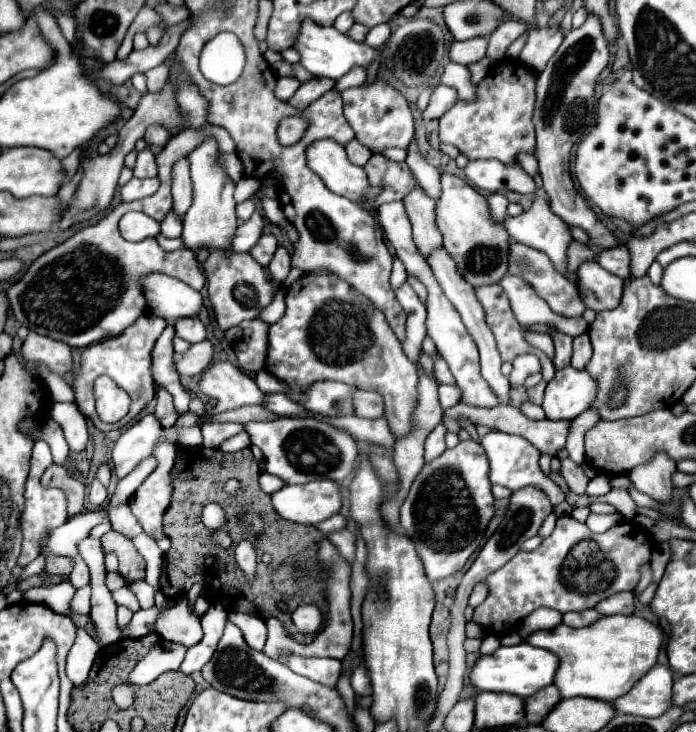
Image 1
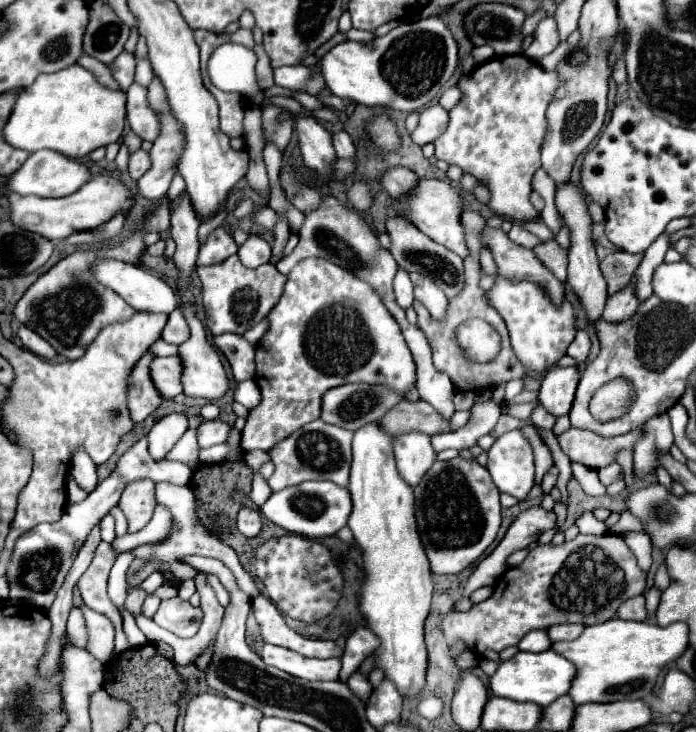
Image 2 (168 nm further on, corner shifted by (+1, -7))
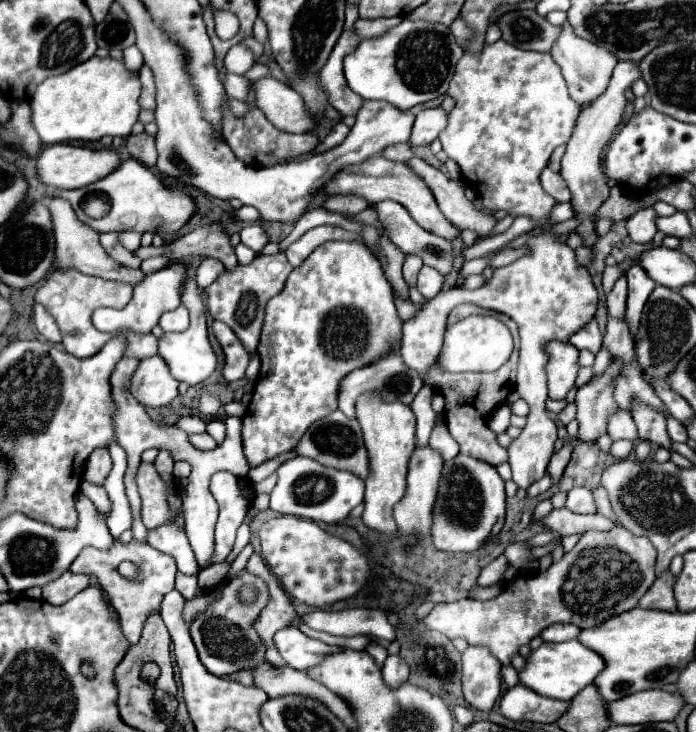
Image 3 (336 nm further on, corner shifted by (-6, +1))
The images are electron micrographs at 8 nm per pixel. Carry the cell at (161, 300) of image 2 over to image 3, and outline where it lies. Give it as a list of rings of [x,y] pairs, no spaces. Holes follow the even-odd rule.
[[[53,196],[49,202],[49,212],[51,212],[51,220],[53,220],[53,232],[55,232],[55,260],[53,260],[53,270],[79,270],[83,274],[91,274],[91,276],[99,276],[105,280],[119,280],[119,282],[129,282],[129,284],[139,284],[143,280],[143,272],[141,270],[131,270],[125,268],[121,264],[117,264],[115,260],[111,260],[107,256],[107,252],[103,250],[103,246],[99,244],[99,232],[95,232],[93,228],[87,228],[81,220],[77,220],[75,210],[71,208],[71,204],[67,204],[67,200]]]

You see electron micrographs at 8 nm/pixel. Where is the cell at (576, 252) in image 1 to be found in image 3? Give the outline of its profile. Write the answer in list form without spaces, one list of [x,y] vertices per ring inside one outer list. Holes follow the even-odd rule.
[[[503,248],[503,250],[499,250],[499,252],[489,260],[489,266],[491,266],[491,268],[501,268],[501,266],[505,266],[505,264],[511,264],[513,260],[517,260],[517,258],[523,256],[523,254],[525,254],[523,248],[519,248],[519,250]]]

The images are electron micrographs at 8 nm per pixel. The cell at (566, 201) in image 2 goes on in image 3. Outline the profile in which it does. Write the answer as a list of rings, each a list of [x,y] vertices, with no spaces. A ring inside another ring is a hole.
[[[619,60],[619,64],[613,70],[609,88],[605,90],[605,94],[595,100],[593,106],[589,106],[587,110],[583,110],[579,114],[577,126],[573,130],[573,136],[567,144],[567,152],[561,160],[561,176],[565,178],[573,198],[571,204],[575,208],[575,218],[581,220],[577,234],[583,238],[585,246],[593,248],[593,244],[597,242],[597,236],[593,232],[593,214],[597,212],[597,208],[609,198],[609,186],[607,186],[607,176],[603,170],[603,150],[607,146],[607,142],[613,138],[615,128],[621,124],[623,120],[623,112],[627,106],[627,96],[625,92],[631,88],[631,84],[635,80],[641,78],[639,72],[639,64],[631,62],[631,60]]]

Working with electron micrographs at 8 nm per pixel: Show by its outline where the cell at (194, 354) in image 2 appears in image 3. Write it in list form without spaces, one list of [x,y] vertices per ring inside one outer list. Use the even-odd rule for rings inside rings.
[[[195,278],[185,282],[183,288],[183,306],[187,310],[191,310],[191,326],[185,332],[165,332],[159,340],[159,356],[165,360],[165,364],[169,366],[171,374],[179,380],[179,382],[187,382],[189,386],[201,384],[205,378],[211,376],[211,372],[217,366],[217,356],[209,344],[207,338],[207,322],[205,322],[205,306],[203,306],[203,298],[201,292],[197,288]]]

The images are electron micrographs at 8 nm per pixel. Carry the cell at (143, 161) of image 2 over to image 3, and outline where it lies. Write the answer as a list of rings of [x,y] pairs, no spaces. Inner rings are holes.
[[[131,134],[125,138],[125,146],[129,154],[135,160],[141,160],[145,166],[153,168],[157,162],[157,150],[155,150],[155,138],[149,134]]]

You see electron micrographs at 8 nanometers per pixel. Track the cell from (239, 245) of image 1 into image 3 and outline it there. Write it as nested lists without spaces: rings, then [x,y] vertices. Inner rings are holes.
[[[219,224],[197,228],[185,236],[177,236],[175,240],[165,242],[159,248],[139,246],[135,250],[135,256],[141,260],[147,260],[151,256],[163,256],[169,262],[183,260],[187,256],[211,256],[211,258],[221,260],[227,270],[239,266],[235,250],[229,244],[229,236],[225,234],[225,230]]]

